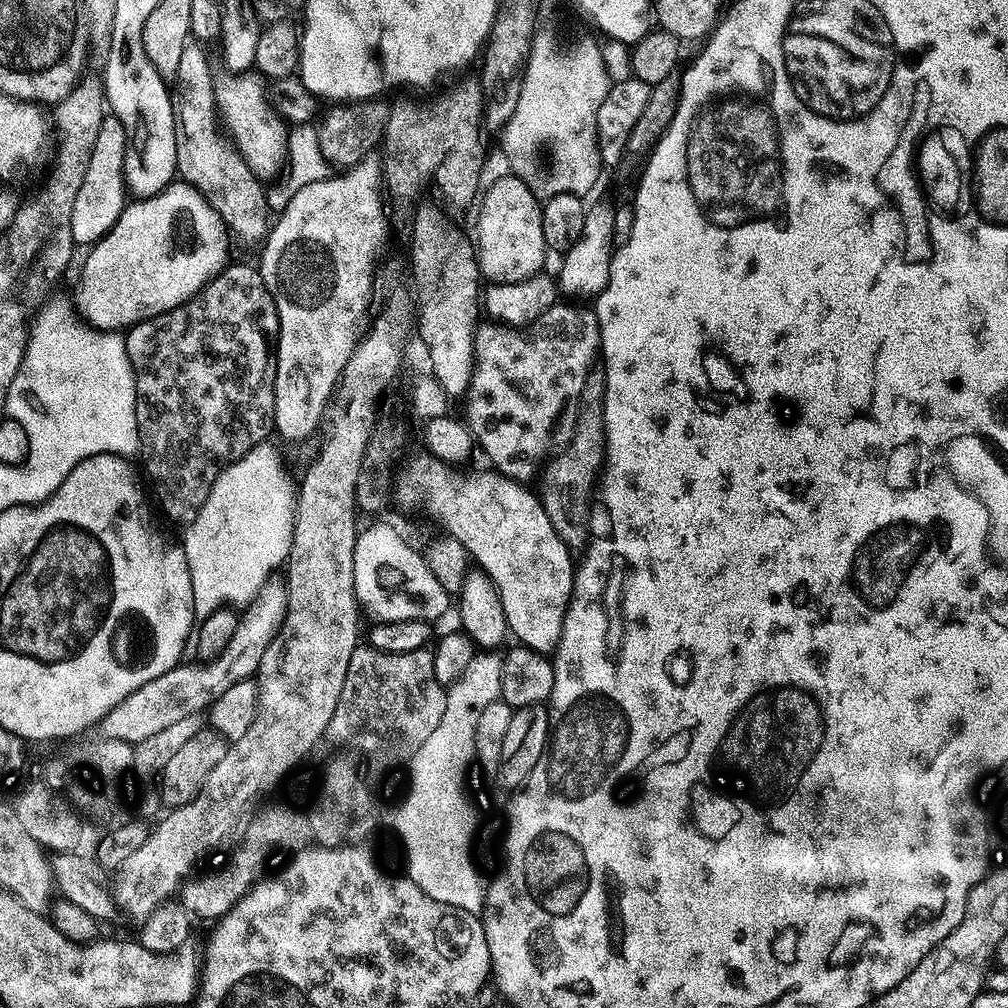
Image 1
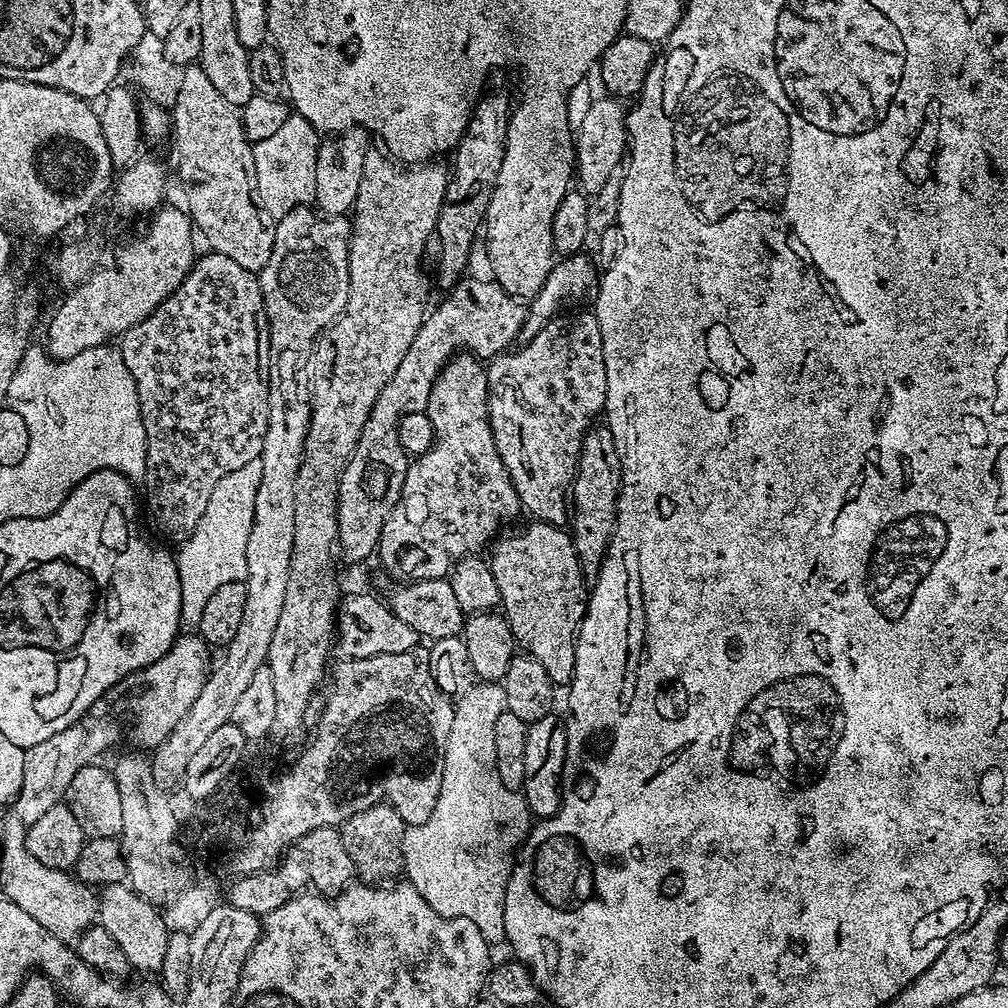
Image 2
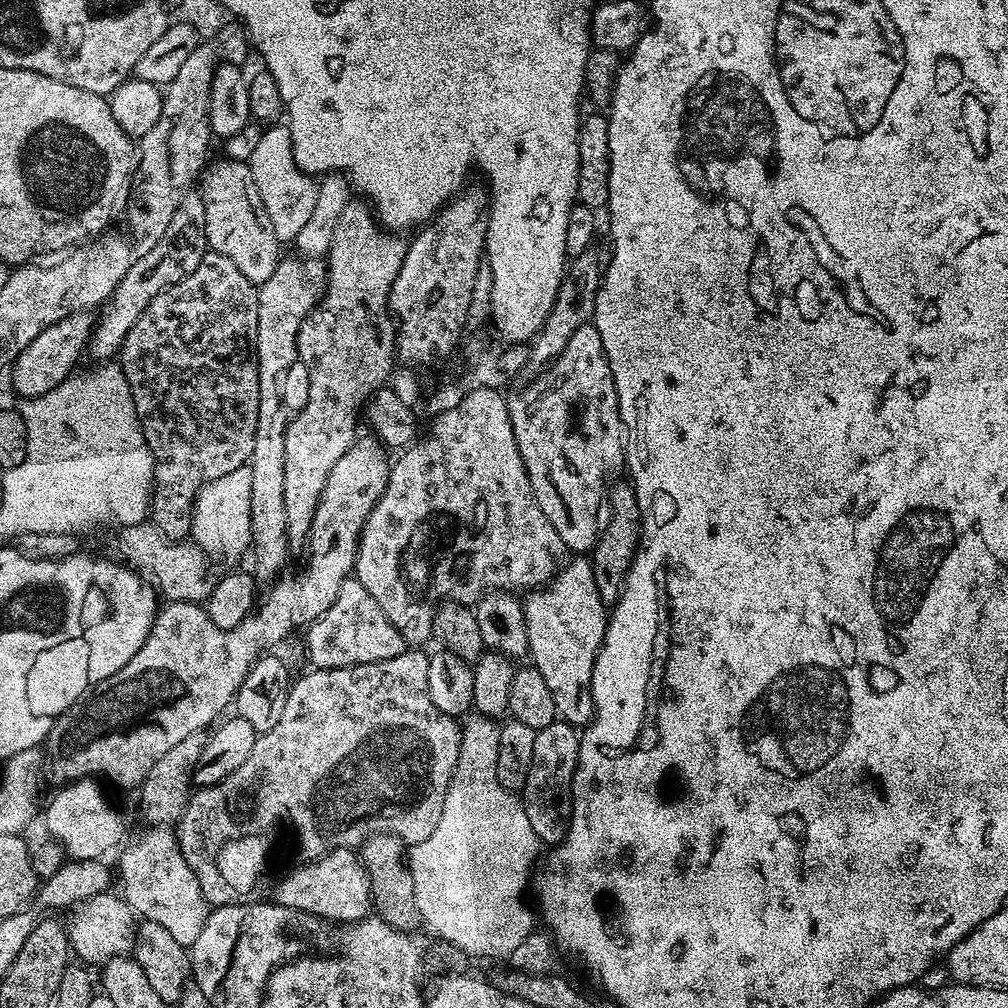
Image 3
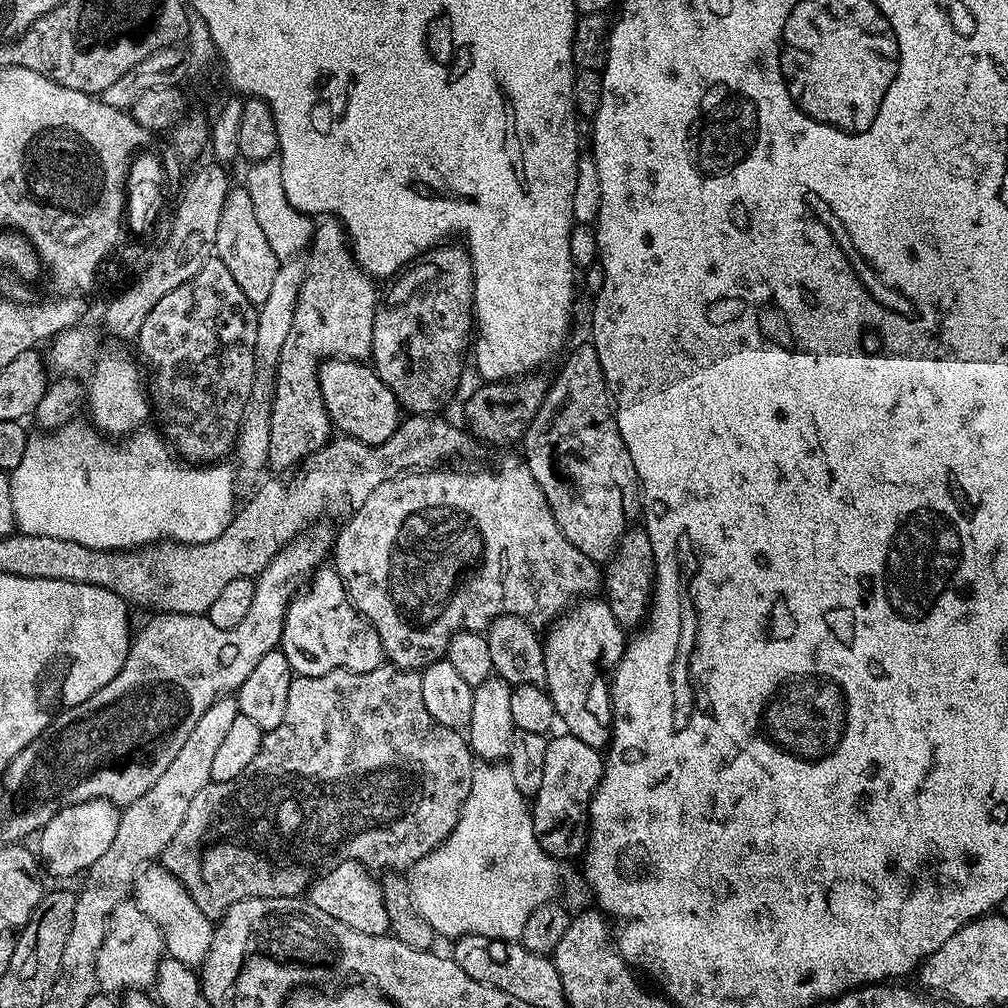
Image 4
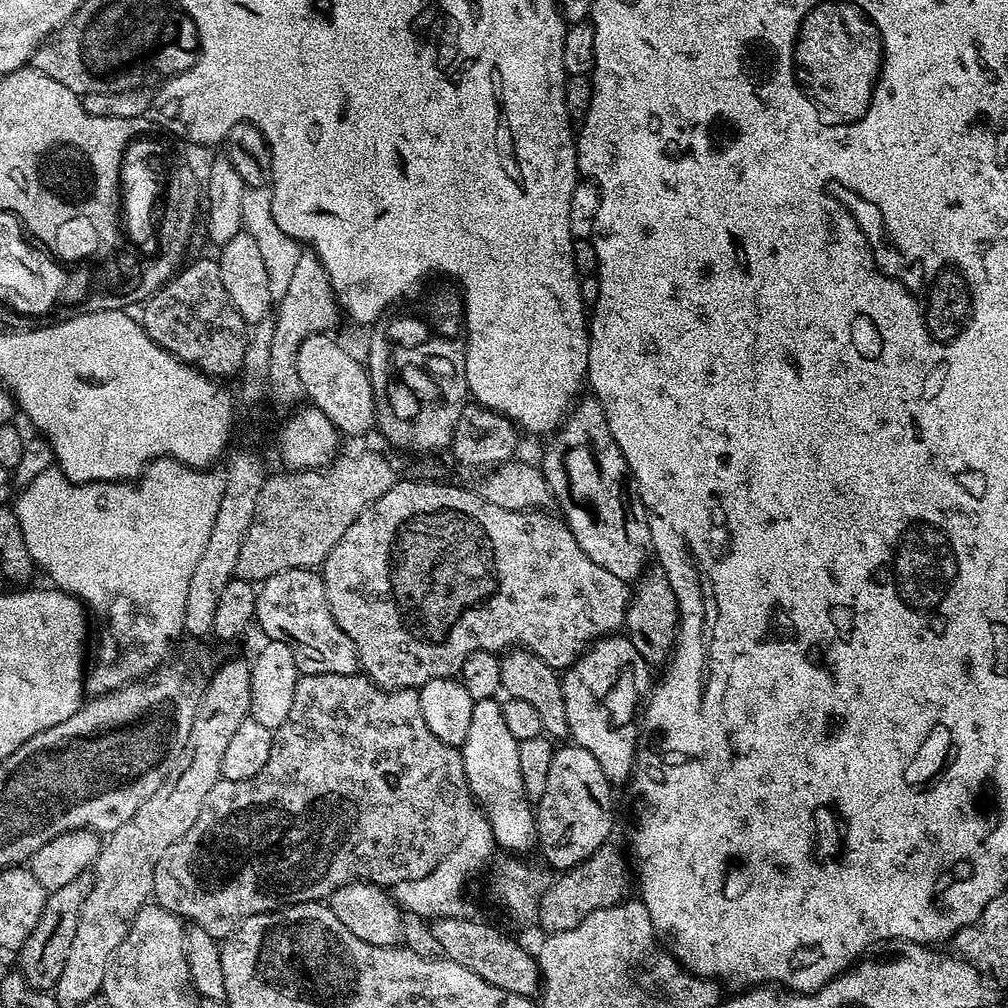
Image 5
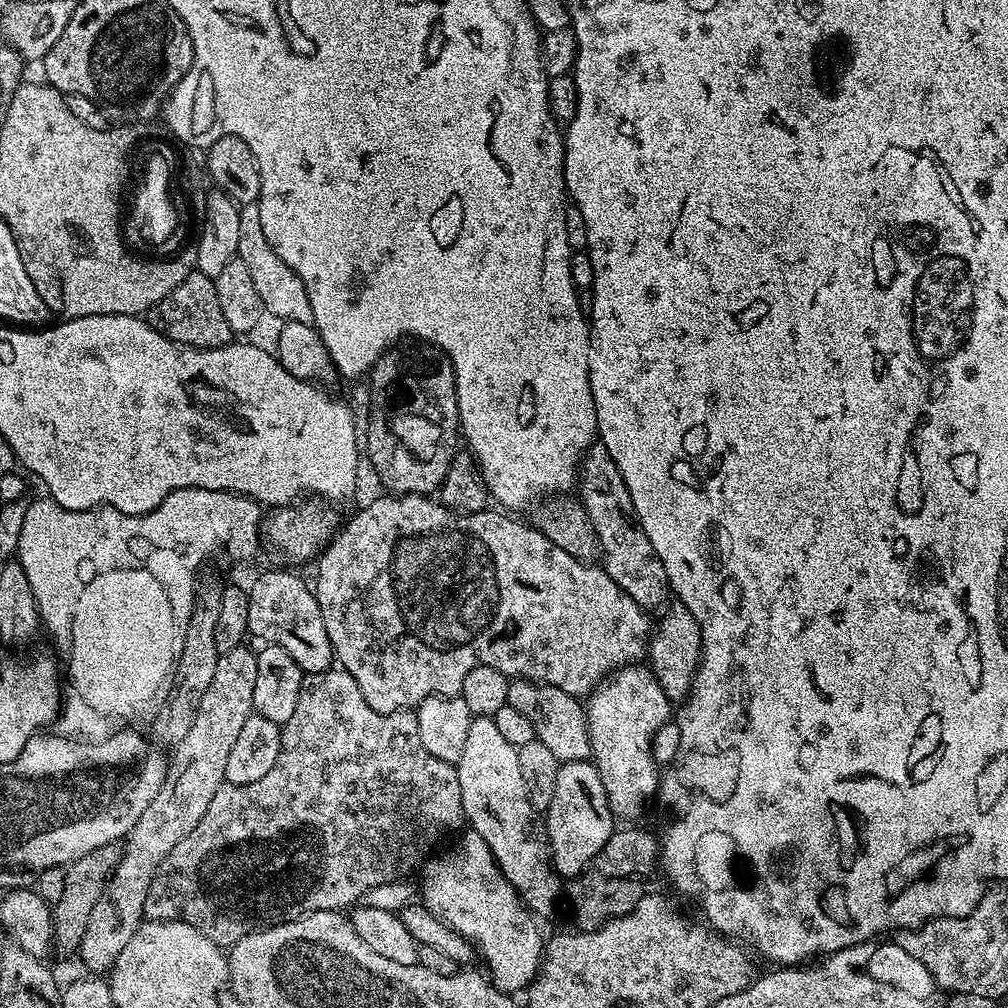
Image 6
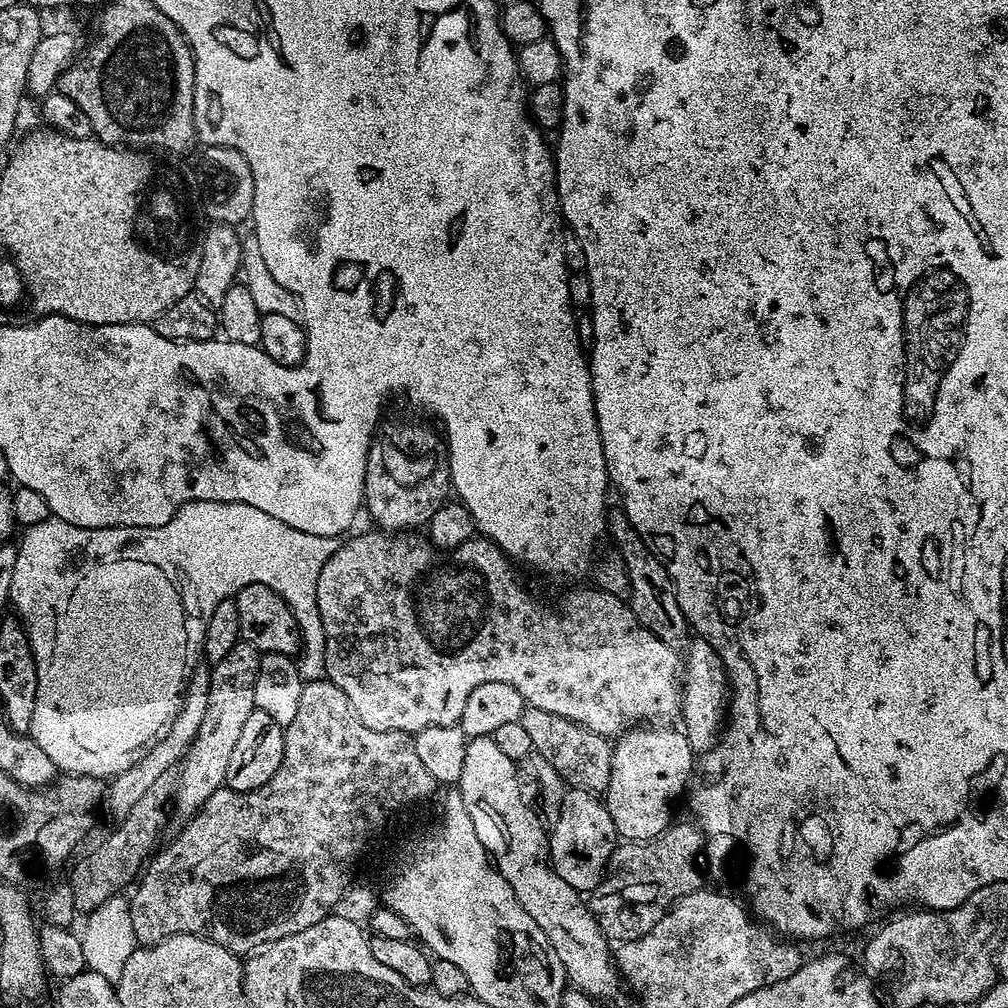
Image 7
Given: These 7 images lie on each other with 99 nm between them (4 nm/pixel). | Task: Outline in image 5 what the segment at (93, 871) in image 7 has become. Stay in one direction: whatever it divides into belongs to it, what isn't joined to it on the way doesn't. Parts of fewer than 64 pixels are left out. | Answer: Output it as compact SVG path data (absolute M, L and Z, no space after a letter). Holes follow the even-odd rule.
M85 874L74 878L74 882L58 886L58 890L47 893L38 926L34 926L30 938L18 949L19 975L23 976L24 981L32 988L52 990L55 989L58 978L62 978L66 957L70 954L70 945L74 943L74 934L78 934L82 904L86 902L86 894L90 894L91 885L92 876Z

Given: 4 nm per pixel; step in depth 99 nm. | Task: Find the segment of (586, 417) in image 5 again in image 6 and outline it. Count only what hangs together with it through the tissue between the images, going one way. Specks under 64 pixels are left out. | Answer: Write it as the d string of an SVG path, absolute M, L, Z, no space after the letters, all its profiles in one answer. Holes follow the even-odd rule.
M593 443L580 461L578 499L584 505L584 510L598 534L599 555L602 560L604 556L604 572L610 574L610 578L614 578L614 582L618 582L618 586L622 586L622 590L626 590L626 594L630 594L630 598L634 598L634 602L638 602L638 606L645 612L652 614L659 604L667 605L670 589L666 566L662 558L658 558L654 546L650 546L650 538L646 538L642 526L636 521L630 490L626 490L626 482L604 444Z

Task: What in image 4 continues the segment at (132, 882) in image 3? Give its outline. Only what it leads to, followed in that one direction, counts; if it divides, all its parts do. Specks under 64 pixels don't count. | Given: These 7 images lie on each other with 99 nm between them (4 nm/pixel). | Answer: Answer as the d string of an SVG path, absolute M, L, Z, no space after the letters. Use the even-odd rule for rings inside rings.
M162 866L144 869L136 879L132 900L163 932L165 951L169 957L193 968L203 965L213 941L214 922L172 874L165 871Z

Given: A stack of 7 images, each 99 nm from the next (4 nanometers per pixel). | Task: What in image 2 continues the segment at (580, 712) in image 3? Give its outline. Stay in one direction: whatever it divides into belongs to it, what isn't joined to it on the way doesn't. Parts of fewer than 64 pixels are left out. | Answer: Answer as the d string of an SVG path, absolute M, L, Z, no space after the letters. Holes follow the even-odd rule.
M532 522L529 528L507 532L497 535L490 548L502 615L508 621L517 645L527 655L542 662L553 685L567 685L574 670L576 632L588 608L590 591L572 537L563 527L543 522Z

